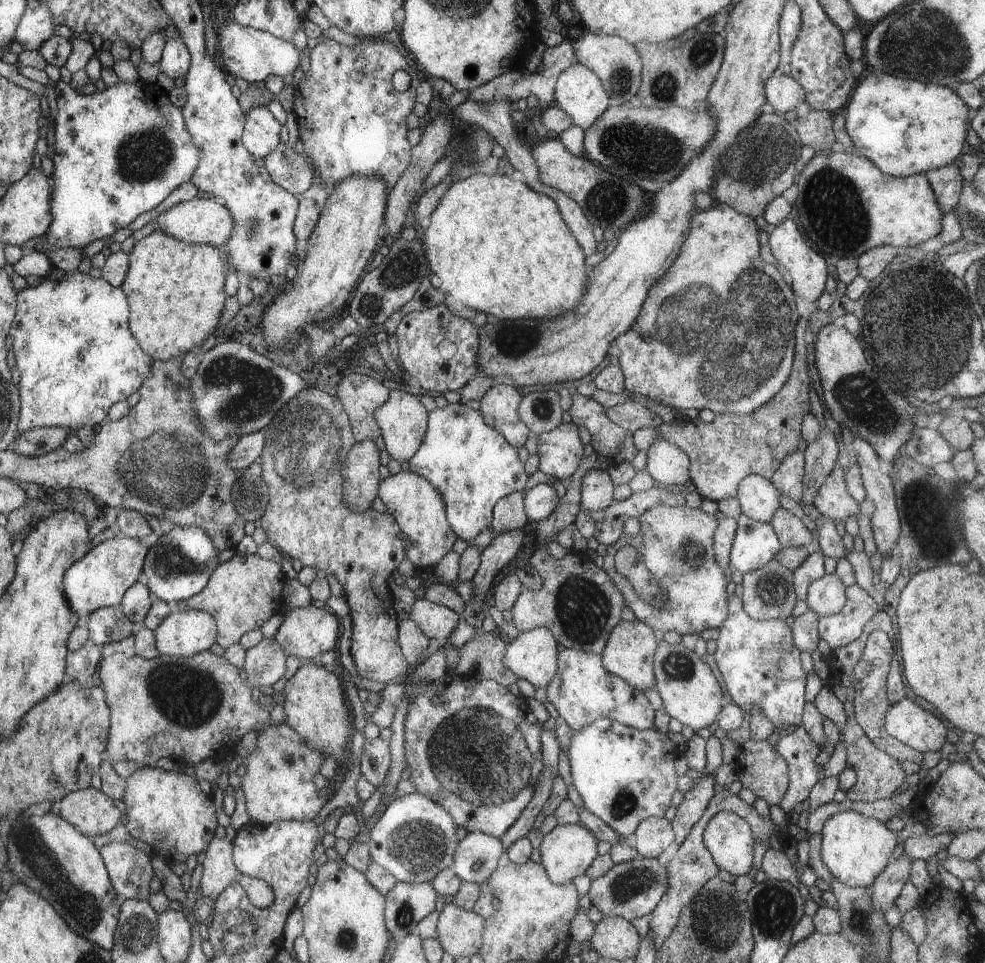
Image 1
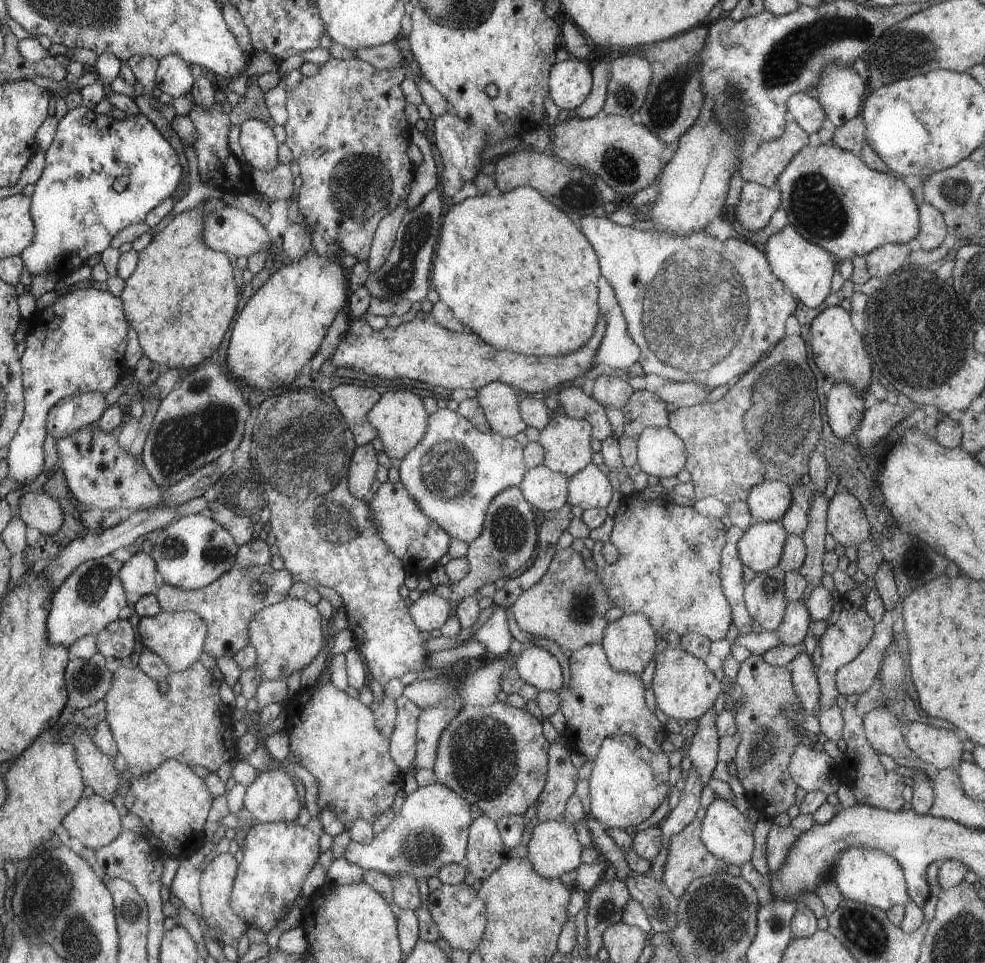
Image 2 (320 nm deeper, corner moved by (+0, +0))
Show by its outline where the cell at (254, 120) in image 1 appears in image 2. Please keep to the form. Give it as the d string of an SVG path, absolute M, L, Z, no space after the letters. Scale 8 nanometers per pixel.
M246 119L241 125L239 137L245 164L253 169L270 172L278 162L278 142L272 127L256 119Z

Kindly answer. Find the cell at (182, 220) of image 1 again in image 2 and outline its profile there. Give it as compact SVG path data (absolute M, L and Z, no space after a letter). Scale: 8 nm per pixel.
M220 204L206 213L205 242L214 250L230 256L269 252L269 234L265 224L250 212Z

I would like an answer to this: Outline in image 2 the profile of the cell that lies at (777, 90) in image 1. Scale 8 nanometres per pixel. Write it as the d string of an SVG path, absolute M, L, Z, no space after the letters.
M796 93L788 100L789 119L794 120L808 134L814 134L822 128L822 122L827 118L822 105L817 98L806 93Z

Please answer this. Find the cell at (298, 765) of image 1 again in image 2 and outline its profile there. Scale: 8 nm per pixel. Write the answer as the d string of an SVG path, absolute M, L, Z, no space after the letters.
M286 770L264 771L247 786L243 809L256 822L294 822L300 808L300 798Z

